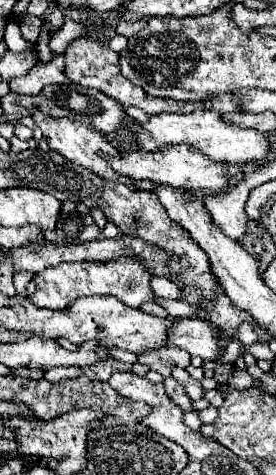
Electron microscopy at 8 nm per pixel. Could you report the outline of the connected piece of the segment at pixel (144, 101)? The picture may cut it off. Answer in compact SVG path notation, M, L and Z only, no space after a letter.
M92 38L72 40L64 58L66 58L64 74L66 74L68 80L72 80L80 86L96 88L96 90L104 92L106 96L118 100L122 106L136 106L136 108L144 110L148 116L156 116L156 114L162 114L162 112L188 114L188 112L194 112L194 110L212 110L212 106L202 104L202 102L178 102L178 100L168 100L168 98L158 98L158 96L146 94L142 88L138 88L136 84L132 84L128 78L122 76L120 66L118 66L120 56L116 52L112 52L112 48L108 44L102 44L98 40L92 40Z

